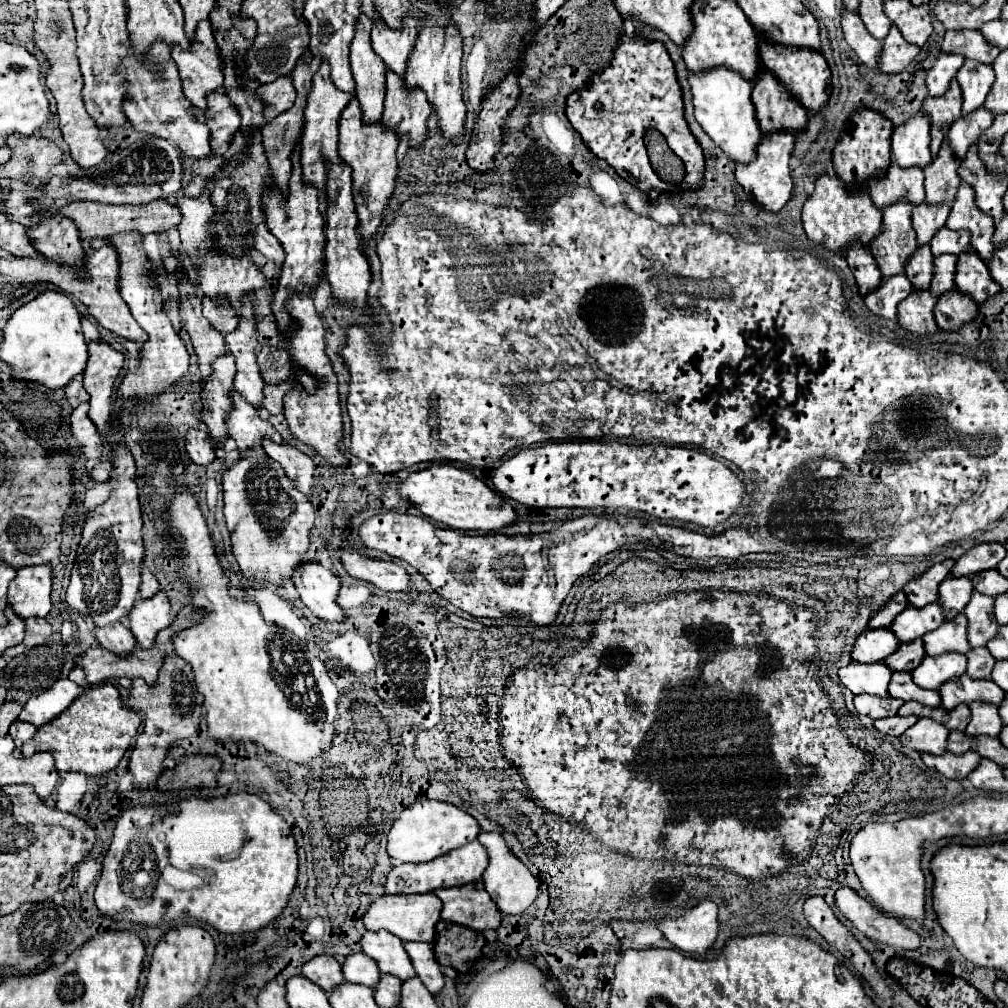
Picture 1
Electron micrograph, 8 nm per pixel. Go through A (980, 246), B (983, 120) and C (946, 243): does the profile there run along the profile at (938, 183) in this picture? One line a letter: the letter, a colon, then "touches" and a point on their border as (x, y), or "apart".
A: touches (955, 194)
B: touches (952, 150)
C: apart

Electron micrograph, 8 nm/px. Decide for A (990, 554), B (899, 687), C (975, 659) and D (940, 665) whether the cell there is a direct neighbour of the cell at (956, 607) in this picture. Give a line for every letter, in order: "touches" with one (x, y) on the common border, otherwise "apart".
A: touches (959, 576)
B: apart
C: apart
D: apart

